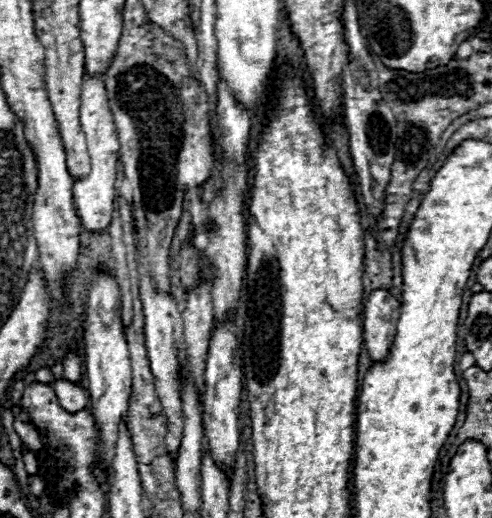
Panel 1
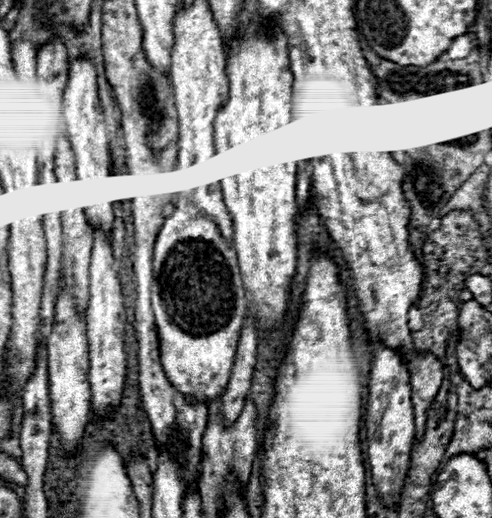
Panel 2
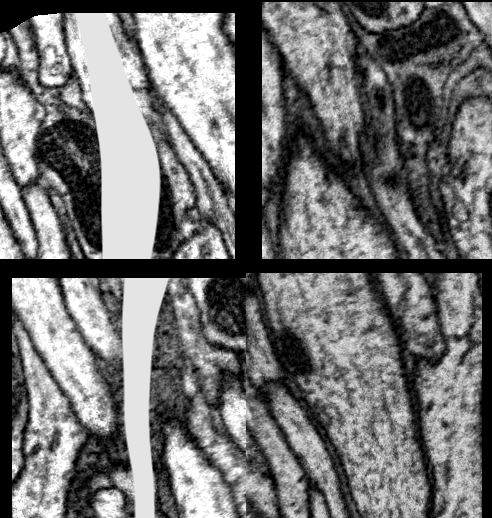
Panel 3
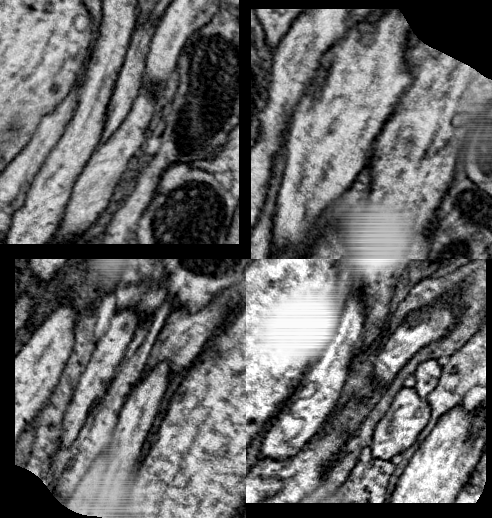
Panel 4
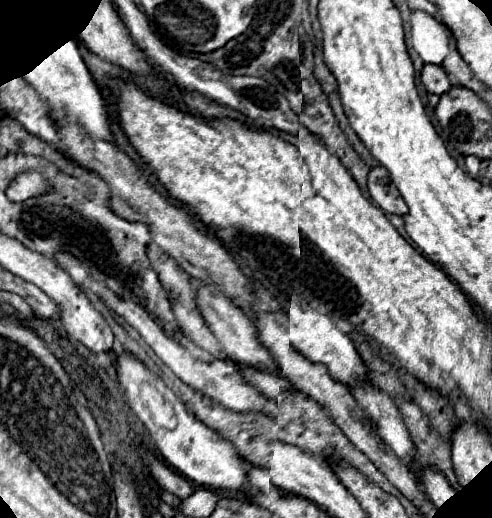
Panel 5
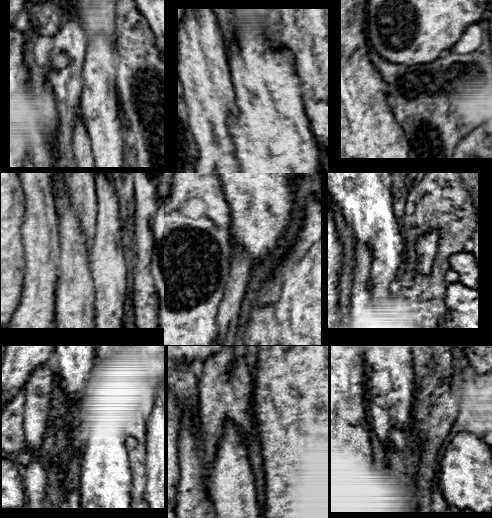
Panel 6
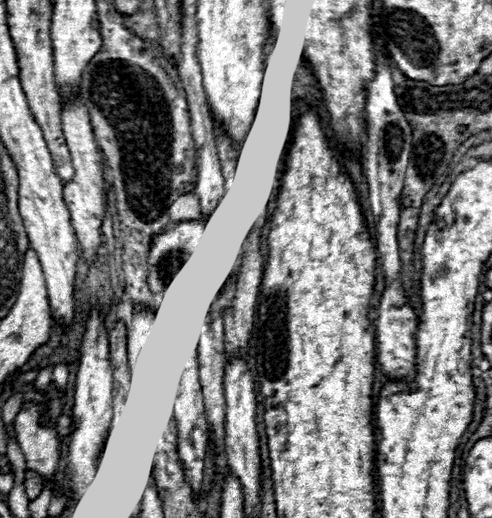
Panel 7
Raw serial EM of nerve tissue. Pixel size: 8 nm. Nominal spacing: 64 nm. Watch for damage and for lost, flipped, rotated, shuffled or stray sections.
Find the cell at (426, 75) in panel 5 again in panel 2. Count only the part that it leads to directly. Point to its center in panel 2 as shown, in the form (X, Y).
(480, 285)

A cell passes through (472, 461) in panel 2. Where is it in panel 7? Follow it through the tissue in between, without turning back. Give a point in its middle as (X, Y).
(491, 492)

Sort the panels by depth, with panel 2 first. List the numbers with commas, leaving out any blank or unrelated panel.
2, 6, 4, 3, 7, 1, 5

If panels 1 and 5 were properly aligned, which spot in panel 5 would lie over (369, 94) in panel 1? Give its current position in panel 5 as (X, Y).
(222, 82)

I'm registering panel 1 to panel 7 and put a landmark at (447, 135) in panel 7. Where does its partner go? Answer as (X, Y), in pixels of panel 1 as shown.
(432, 126)

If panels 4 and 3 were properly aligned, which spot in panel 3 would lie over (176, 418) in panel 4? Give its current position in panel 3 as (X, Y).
(335, 426)

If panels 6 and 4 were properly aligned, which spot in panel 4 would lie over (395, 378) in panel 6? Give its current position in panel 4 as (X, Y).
(303, 430)

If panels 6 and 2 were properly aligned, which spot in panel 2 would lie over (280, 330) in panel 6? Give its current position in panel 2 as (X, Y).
(296, 356)

